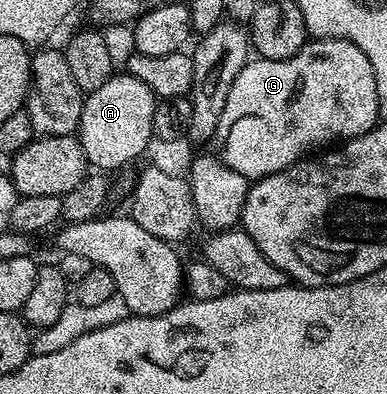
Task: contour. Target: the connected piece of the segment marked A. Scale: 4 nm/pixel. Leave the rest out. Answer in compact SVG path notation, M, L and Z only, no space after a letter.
M113 73L98 89L87 92L82 105L78 138L89 164L104 173L132 163L153 142L152 126L158 96L138 77L127 73Z

